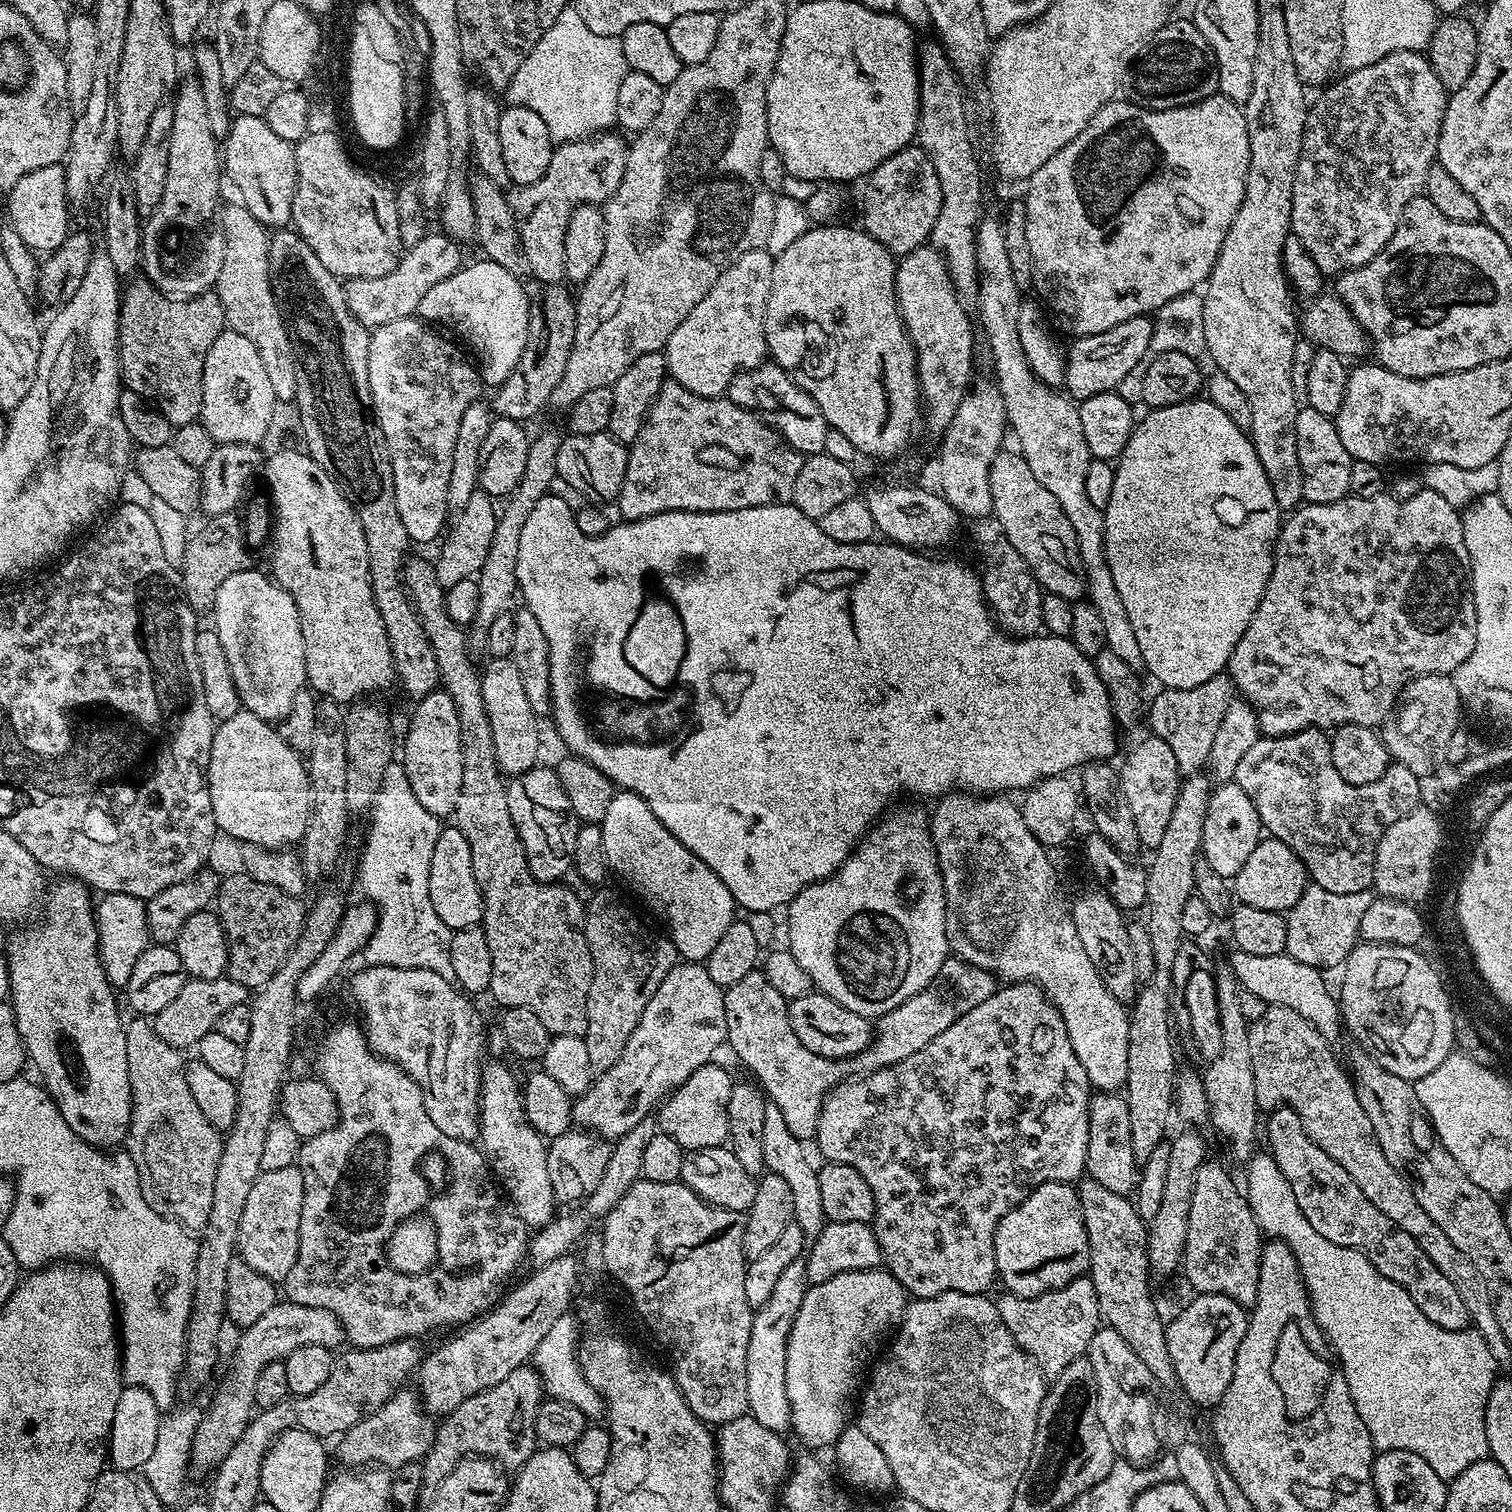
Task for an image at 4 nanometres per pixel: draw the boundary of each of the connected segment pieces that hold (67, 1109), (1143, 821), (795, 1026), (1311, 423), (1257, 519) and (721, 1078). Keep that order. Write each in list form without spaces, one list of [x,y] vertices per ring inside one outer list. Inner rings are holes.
[[[64,878],[61,881],[61,884],[53,886],[52,893],[49,894],[48,901],[44,904],[44,921],[41,924],[34,925],[33,928],[26,929],[25,932],[18,933],[8,944],[6,959],[8,961],[10,1003],[12,1005],[12,1013],[16,1019],[18,1034],[24,1043],[27,1059],[30,1061],[31,1067],[33,1064],[40,1071],[41,1078],[39,1077],[39,1079],[42,1081],[48,1095],[52,1097],[52,1100],[58,1106],[62,1118],[66,1118],[69,1129],[74,1130],[74,1134],[78,1134],[78,1138],[82,1138],[86,1143],[92,1144],[98,1149],[112,1150],[125,1143],[128,1135],[130,1114],[132,1113],[130,1070],[126,1066],[126,1038],[124,1037],[126,1024],[123,1019],[120,1021],[120,1008],[116,1005],[117,993],[114,991],[111,982],[106,978],[104,967],[100,961],[100,939],[96,929],[94,900],[88,897],[90,895],[89,889],[81,884],[79,879]]]
[[[1151,734],[1141,744],[1136,744],[1132,748],[1132,753],[1124,760],[1124,765],[1119,765],[1120,785],[1122,794],[1126,794],[1126,802],[1134,814],[1134,827],[1138,829],[1138,838],[1145,849],[1156,849],[1162,837],[1165,835],[1166,826],[1169,825],[1170,816],[1174,811],[1175,800],[1179,796],[1182,777],[1178,770],[1178,762],[1174,762],[1174,754],[1170,751],[1170,746],[1162,742],[1162,738]]]
[[[819,990],[807,992],[802,994],[802,998],[788,1001],[788,1017],[794,1035],[798,1037],[798,1042],[802,1042],[802,1046],[806,1046],[806,1050],[810,1050],[810,1054],[818,1054],[831,1060],[847,1060],[850,1056],[857,1056],[868,1048],[874,1035],[869,1017],[846,1010],[846,1006],[834,1002],[834,998]]]
[[[1307,406],[1301,407],[1296,414],[1296,445],[1298,462],[1304,475],[1304,500],[1310,504],[1329,504],[1338,502],[1349,495],[1352,455],[1342,446],[1338,438],[1336,421],[1326,414]]]
[[[1193,398],[1174,406],[1153,408],[1147,414],[1149,416],[1141,420],[1139,417],[1122,454],[1114,464],[1114,487],[1110,493],[1110,502],[1106,502],[1102,509],[1106,562],[1110,566],[1110,574],[1114,574],[1114,586],[1118,586],[1122,606],[1126,606],[1130,627],[1138,637],[1146,672],[1164,688],[1202,686],[1202,682],[1210,682],[1210,678],[1221,675],[1227,669],[1230,654],[1234,654],[1234,646],[1238,646],[1238,638],[1246,634],[1246,626],[1250,626],[1250,618],[1254,618],[1254,610],[1258,610],[1258,602],[1262,602],[1262,594],[1270,582],[1276,540],[1280,537],[1282,509],[1274,498],[1274,490],[1270,490],[1270,478],[1266,478],[1262,462],[1258,462],[1251,435],[1230,422],[1230,417],[1222,414],[1218,406],[1206,398]]]
[[[719,1062],[698,1066],[698,1070],[694,1070],[694,1074],[690,1074],[690,1078],[686,1078],[686,1082],[682,1082],[682,1086],[675,1088],[659,1105],[659,1131],[674,1138],[674,1142],[686,1150],[721,1147],[728,1139],[726,1106],[730,1106],[733,1083],[734,1077]]]

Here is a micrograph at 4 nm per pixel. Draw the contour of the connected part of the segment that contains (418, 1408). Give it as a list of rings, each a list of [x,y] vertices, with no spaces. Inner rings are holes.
[[[415,1391],[396,1392],[382,1407],[364,1416],[357,1424],[350,1426],[335,1441],[336,1456],[343,1467],[359,1470],[369,1466],[379,1466],[389,1470],[401,1468],[403,1464],[423,1461],[424,1455],[436,1437],[437,1425],[433,1417],[425,1412],[420,1397]]]

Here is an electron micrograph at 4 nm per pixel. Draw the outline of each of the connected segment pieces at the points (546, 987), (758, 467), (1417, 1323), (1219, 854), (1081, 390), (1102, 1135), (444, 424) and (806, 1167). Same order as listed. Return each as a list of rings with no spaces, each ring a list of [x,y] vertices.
[[[409,559],[404,565],[404,590],[408,594],[409,600],[416,608],[416,613],[420,615],[422,630],[426,630],[426,638],[430,638],[430,646],[434,646],[434,658],[438,658],[438,670],[440,671],[440,682],[443,691],[450,693],[454,698],[454,704],[458,710],[458,726],[462,729],[462,794],[458,794],[458,806],[454,813],[454,827],[462,830],[466,834],[466,842],[470,842],[470,862],[474,862],[474,878],[480,887],[480,893],[484,899],[484,918],[482,927],[486,934],[486,942],[490,942],[490,958],[492,959],[492,977],[490,978],[490,996],[500,1003],[501,1009],[505,1008],[529,1008],[538,1014],[538,1019],[542,1021],[542,1026],[551,1032],[553,1036],[583,1036],[588,1019],[586,1018],[586,998],[590,994],[590,982],[592,981],[592,959],[590,958],[590,946],[586,942],[584,933],[584,914],[586,911],[585,901],[579,900],[575,896],[577,893],[571,887],[567,888],[567,883],[557,882],[554,884],[542,884],[530,874],[530,866],[526,862],[526,854],[522,842],[518,838],[518,830],[514,826],[514,818],[510,818],[510,802],[506,802],[505,777],[500,771],[496,755],[494,754],[494,734],[490,734],[490,718],[486,718],[486,702],[482,702],[482,686],[480,685],[480,672],[472,665],[472,660],[468,657],[470,640],[466,635],[465,629],[454,622],[454,618],[448,616],[444,593],[446,589],[441,584],[436,583],[436,565],[431,559],[415,560]]]
[[[665,379],[664,385],[658,390],[656,401],[650,406],[648,416],[644,419],[642,430],[638,430],[638,438],[628,448],[628,461],[626,462],[626,478],[622,478],[622,490],[618,497],[621,517],[624,520],[638,520],[641,516],[653,516],[663,512],[729,512],[730,510],[742,510],[754,506],[770,506],[771,504],[791,504],[794,494],[794,482],[798,479],[798,470],[802,470],[805,457],[795,452],[782,437],[776,433],[776,429],[768,425],[767,419],[761,418],[757,413],[748,408],[738,406],[733,400],[717,398],[714,396],[699,396],[686,386],[682,386],[676,380]]]
[[[1253,1151],[1246,1167],[1242,1188],[1250,1210],[1265,1237],[1290,1246],[1304,1278],[1314,1318],[1334,1353],[1340,1373],[1346,1378],[1346,1386],[1350,1386],[1350,1398],[1354,1398],[1358,1418],[1362,1418],[1372,1435],[1373,1449],[1380,1452],[1410,1450],[1430,1462],[1430,1470],[1445,1482],[1462,1474],[1466,1466],[1485,1459],[1489,1451],[1484,1433],[1484,1407],[1492,1385],[1498,1379],[1498,1365],[1483,1336],[1475,1330],[1442,1330],[1442,1326],[1430,1322],[1430,1318],[1414,1306],[1414,1298],[1410,1298],[1398,1282],[1390,1282],[1390,1278],[1381,1276],[1358,1250],[1322,1238],[1322,1234],[1310,1226],[1306,1214],[1302,1214],[1298,1198],[1294,1198],[1294,1190],[1290,1190],[1290,1182],[1286,1182],[1282,1170],[1278,1170],[1278,1162],[1274,1162],[1271,1152]]]
[[[1224,783],[1211,791],[1206,810],[1205,828],[1202,830],[1200,852],[1206,862],[1210,862],[1210,870],[1225,878],[1235,878],[1238,870],[1250,858],[1254,846],[1262,839],[1260,833],[1262,814],[1256,809],[1256,801],[1236,783]]]
[[[1135,316],[1102,334],[1082,336],[1071,343],[1072,349],[1069,347],[1066,352],[1063,387],[1073,401],[1079,402],[1094,394],[1117,391],[1122,381],[1129,379],[1136,367],[1141,367],[1152,344],[1152,320],[1148,316]]]
[[[1097,1091],[1088,1102],[1090,1134],[1086,1142],[1087,1175],[1114,1194],[1131,1197],[1134,1192],[1134,1173],[1138,1165],[1130,1146],[1130,1114],[1123,1095]]]
[[[415,315],[371,329],[368,338],[372,410],[376,413],[376,422],[390,454],[398,514],[402,514],[402,526],[406,526],[406,534],[413,545],[428,544],[436,539],[439,541],[449,523],[446,490],[450,486],[450,466],[454,466],[454,442],[458,439],[458,426],[466,406],[477,400],[482,389],[482,377],[477,365],[471,359],[468,361],[443,336],[443,331],[435,330],[440,331]]]
[[[771,1101],[765,1103],[765,1125],[762,1126],[762,1154],[764,1155],[764,1167],[769,1173],[786,1181],[790,1186],[790,1194],[794,1198],[794,1223],[804,1231],[805,1241],[811,1242],[823,1230],[826,1223],[822,1210],[822,1193],[818,1190],[817,1169],[812,1168],[810,1161],[804,1157],[805,1145],[786,1127],[778,1106]]]

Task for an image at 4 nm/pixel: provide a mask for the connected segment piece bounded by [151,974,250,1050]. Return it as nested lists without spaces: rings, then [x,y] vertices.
[[[226,974],[213,980],[188,978],[185,979],[182,990],[178,990],[178,998],[168,1003],[151,1021],[151,1025],[158,1038],[162,1038],[162,1042],[166,1042],[171,1048],[191,1049],[207,1032],[215,1029],[218,1018],[222,1018],[226,1010],[239,1004],[248,1004],[249,1000],[250,989],[234,982]]]

